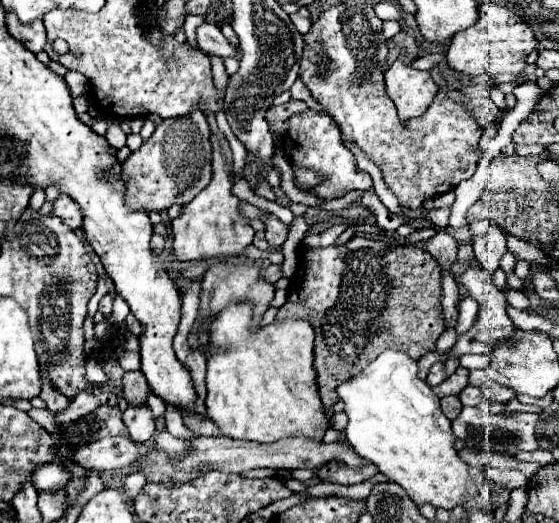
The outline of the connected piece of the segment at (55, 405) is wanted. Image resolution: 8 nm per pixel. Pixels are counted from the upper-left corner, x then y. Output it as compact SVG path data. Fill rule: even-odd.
M45 367L41 369L41 377L43 377L43 391L41 391L39 397L47 403L47 409L51 413L57 413L57 411L63 411L65 407L69 407L69 399L53 389L53 385L51 385L51 381L47 377L47 369Z

